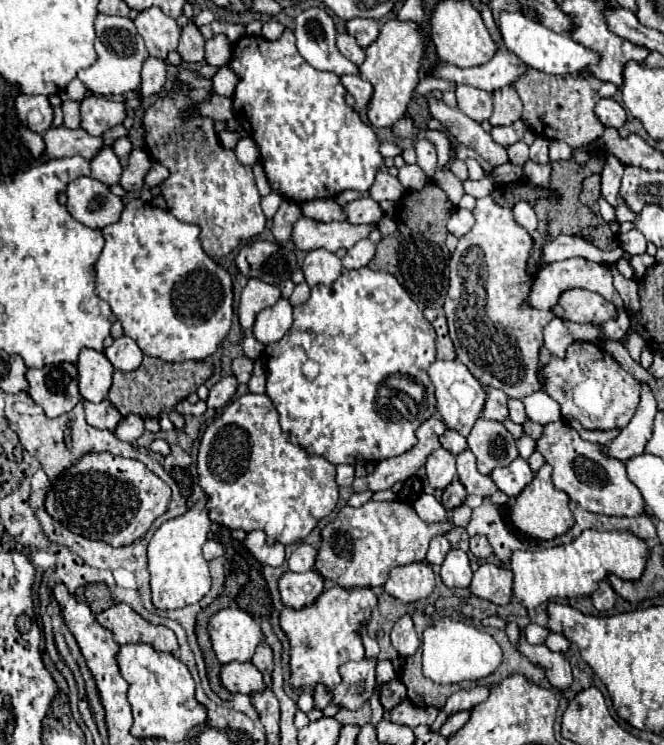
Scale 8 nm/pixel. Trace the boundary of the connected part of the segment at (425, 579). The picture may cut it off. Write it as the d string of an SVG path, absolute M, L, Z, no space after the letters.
M410 563L390 569L384 591L404 603L426 599L434 589L434 571L428 563Z

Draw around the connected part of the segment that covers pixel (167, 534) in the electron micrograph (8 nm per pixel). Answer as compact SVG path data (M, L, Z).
M202 497L190 511L184 515L166 521L150 539L148 545L148 569L150 569L150 587L152 599L158 609L178 609L186 605L200 603L202 597L210 591L212 579L208 573L208 561L202 557L202 545L210 533L210 517L206 509L206 497Z

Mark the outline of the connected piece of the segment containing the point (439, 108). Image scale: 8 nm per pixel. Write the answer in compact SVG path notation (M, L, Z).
M428 99L428 107L432 117L438 119L458 139L458 143L472 147L486 163L490 163L492 167L508 163L506 147L498 145L492 139L492 135L482 129L480 123L466 117L458 107L452 109L442 101L434 101L434 99Z

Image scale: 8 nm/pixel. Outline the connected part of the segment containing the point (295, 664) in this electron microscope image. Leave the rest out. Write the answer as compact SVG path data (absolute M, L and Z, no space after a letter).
M338 585L326 589L314 605L304 607L302 611L284 609L280 613L280 625L290 639L290 683L294 687L302 687L306 691L314 691L316 683L326 683L328 687L336 687L342 677L338 675L338 667L346 661L362 659L362 640L358 627L370 619L372 609L378 605L378 597L372 589L342 589Z

